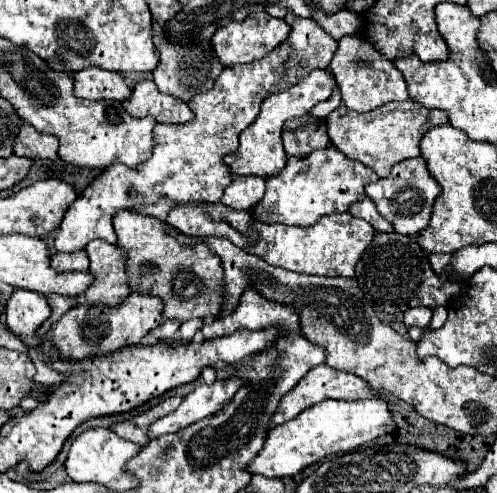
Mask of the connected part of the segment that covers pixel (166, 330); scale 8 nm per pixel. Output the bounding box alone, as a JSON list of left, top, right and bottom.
[149,320,179,342]

